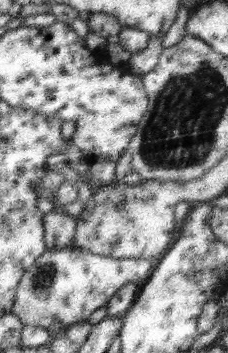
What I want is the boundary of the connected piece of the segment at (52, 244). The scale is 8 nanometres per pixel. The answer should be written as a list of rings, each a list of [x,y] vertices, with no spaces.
[[[55,209],[43,216],[44,242],[47,250],[58,250],[74,243],[76,218]]]

